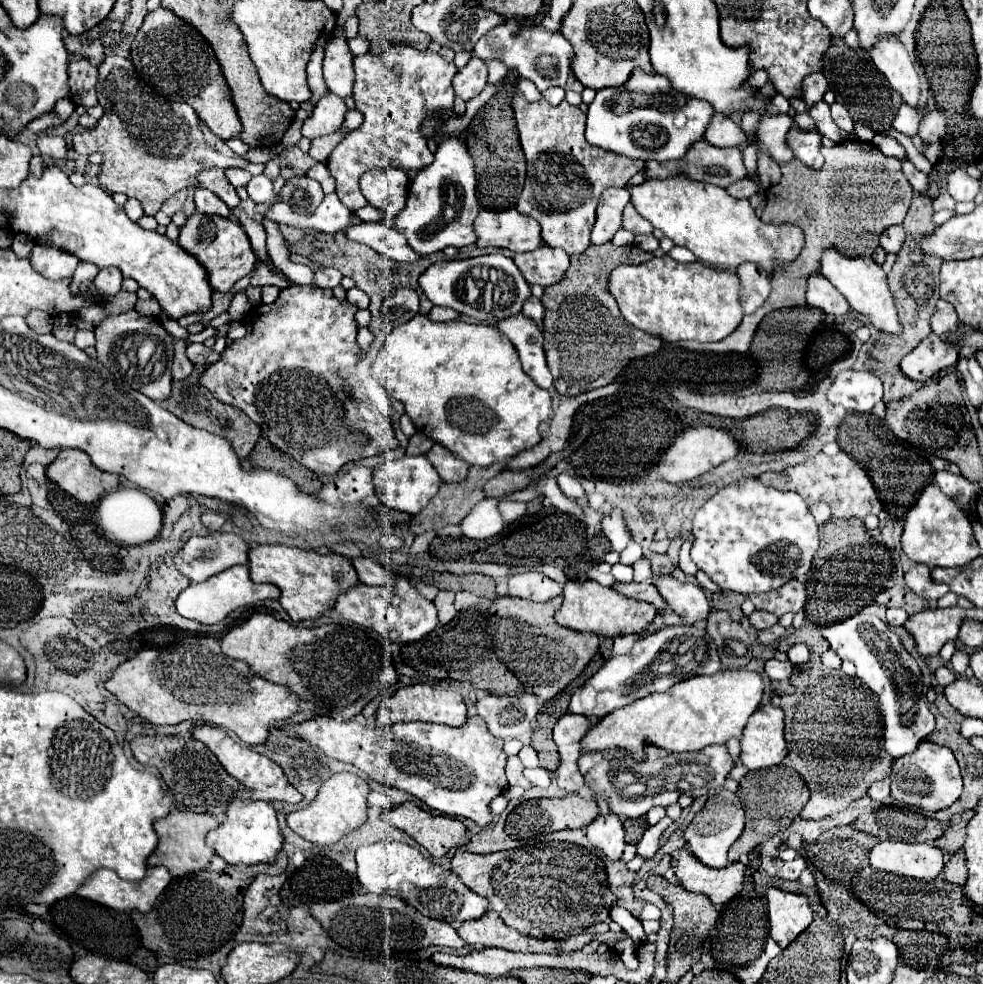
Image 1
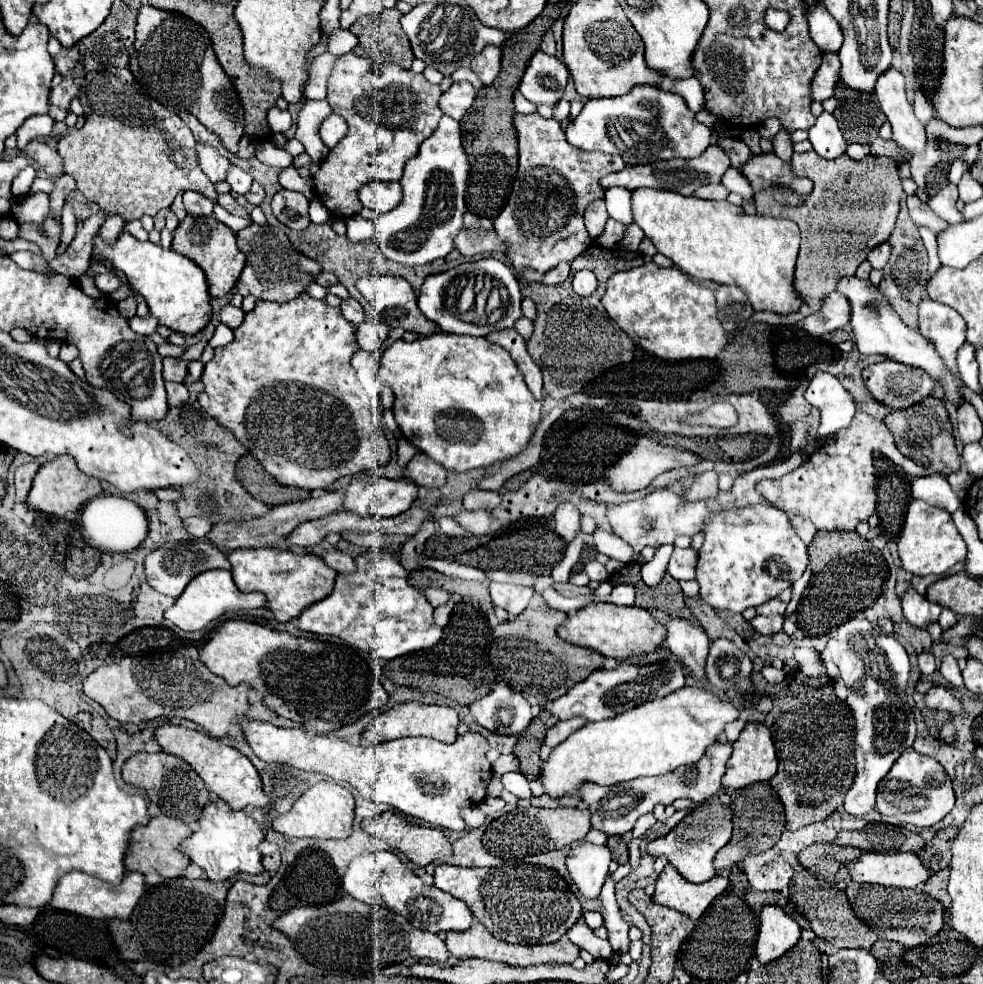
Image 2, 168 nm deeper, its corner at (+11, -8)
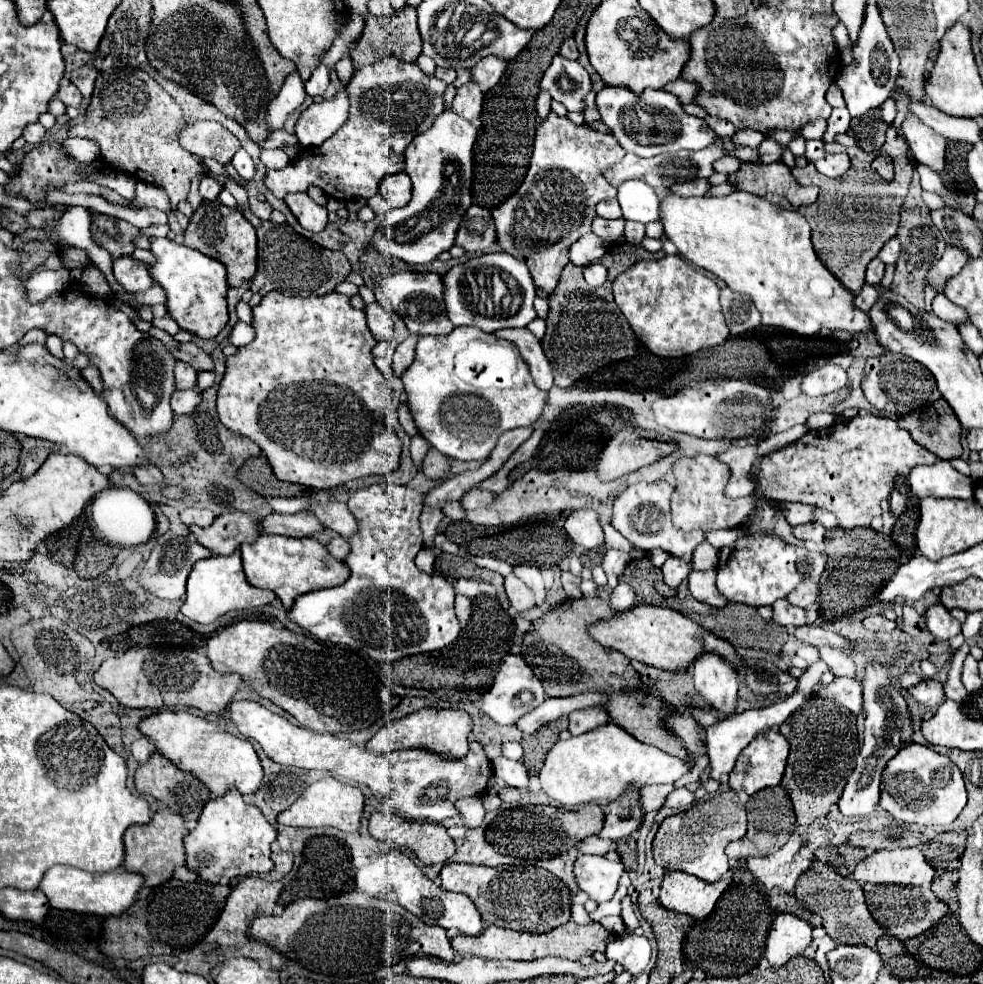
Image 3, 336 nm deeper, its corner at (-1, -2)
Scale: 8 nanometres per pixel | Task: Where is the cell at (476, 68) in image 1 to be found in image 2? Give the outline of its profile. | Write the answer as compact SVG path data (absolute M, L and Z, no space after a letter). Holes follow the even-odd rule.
M459 81L459 83L453 83L449 91L441 95L439 107L445 115L459 121L467 113L467 109L473 105L473 99L475 99L475 87L467 81Z

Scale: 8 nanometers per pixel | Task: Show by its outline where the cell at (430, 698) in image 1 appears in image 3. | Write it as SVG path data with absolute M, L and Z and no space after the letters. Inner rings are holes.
M425 707L381 727L367 743L367 749L373 753L391 753L393 749L425 747L425 749L433 749L435 753L441 753L443 757L463 757L467 753L467 743L469 743L467 739L471 729L473 729L473 719L467 711Z

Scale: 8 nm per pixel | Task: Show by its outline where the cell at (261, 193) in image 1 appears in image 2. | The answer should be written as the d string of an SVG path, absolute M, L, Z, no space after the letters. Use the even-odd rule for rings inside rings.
M237 165L229 167L229 175L227 175L227 183L231 185L231 191L235 191L237 195L245 195L251 187L251 177Z

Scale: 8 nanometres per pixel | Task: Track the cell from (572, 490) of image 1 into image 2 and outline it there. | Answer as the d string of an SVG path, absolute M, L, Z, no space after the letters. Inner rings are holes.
M563 503L555 511L555 531L563 541L573 541L581 529L581 515L571 503Z

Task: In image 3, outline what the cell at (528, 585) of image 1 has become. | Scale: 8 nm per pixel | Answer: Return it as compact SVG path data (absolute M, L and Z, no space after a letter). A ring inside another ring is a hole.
M515 575L505 577L505 591L515 611L527 611L535 607L535 593Z

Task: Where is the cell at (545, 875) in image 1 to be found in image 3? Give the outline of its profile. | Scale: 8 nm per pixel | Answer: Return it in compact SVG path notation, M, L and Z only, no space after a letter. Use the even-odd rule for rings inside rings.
M447 863L441 869L441 887L471 897L481 917L489 925L513 931L549 933L571 919L571 891L553 873L545 875L541 867L483 867L467 863Z

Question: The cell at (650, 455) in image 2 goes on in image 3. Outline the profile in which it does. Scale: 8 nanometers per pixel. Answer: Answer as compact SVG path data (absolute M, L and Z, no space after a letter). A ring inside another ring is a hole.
M615 433L599 457L597 475L603 481L613 481L641 467L649 467L675 451L673 443L645 439L635 433Z

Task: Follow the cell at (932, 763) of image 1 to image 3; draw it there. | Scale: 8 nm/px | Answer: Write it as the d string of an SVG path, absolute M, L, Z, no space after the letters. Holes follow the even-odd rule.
M911 743L885 767L879 805L901 823L949 825L967 803L967 791L959 767L947 757L925 745Z

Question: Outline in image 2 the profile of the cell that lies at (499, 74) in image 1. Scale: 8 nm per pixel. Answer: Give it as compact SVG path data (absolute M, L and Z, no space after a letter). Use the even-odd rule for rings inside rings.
M457 69L457 71L453 71L453 73L451 73L451 79L453 79L453 81L469 81L475 89L479 89L479 87L481 87L479 77L477 77L471 69Z

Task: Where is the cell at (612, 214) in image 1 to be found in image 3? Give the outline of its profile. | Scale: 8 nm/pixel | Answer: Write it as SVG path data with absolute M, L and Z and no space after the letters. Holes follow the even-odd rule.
M607 199L607 201L599 201L597 203L597 215L603 219L619 219L621 217L621 209L617 199Z

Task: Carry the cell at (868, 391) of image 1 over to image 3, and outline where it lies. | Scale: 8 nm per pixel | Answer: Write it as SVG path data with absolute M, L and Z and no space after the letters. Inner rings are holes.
M827 363L815 371L811 371L803 383L801 383L801 389L805 395L811 395L811 397L817 397L817 395L823 395L823 393L833 393L833 391L839 391L847 385L847 373L843 367L835 365L835 363Z

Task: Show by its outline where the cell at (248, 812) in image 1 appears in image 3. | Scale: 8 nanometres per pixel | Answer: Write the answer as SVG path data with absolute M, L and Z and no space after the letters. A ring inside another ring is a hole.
M229 789L223 797L211 799L197 827L185 837L187 867L197 867L203 881L215 883L219 877L241 877L251 873L267 873L273 869L271 861L271 843L275 841L277 831L269 825L263 813L249 805L237 789Z

